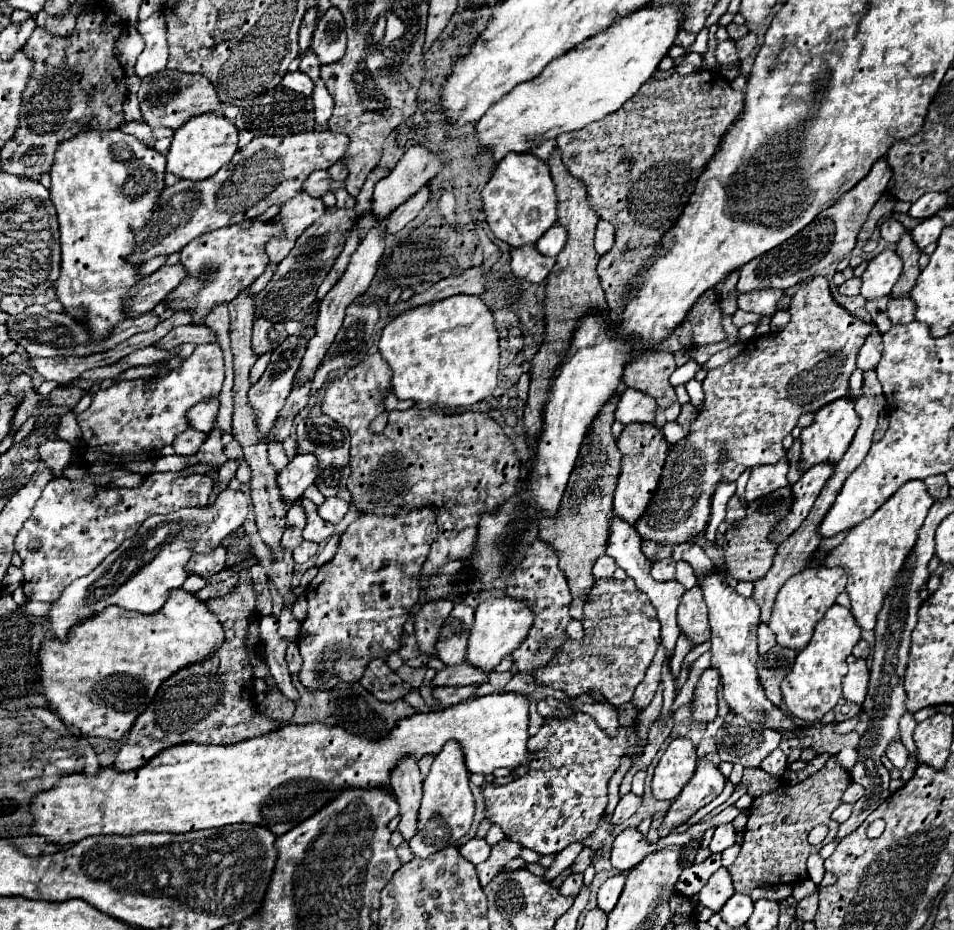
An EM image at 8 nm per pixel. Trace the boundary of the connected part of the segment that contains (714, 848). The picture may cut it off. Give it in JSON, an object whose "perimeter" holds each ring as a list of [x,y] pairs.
{"perimeter":[[[724,823],[724,825],[718,825],[716,831],[714,831],[714,837],[710,841],[710,851],[712,853],[720,853],[724,851],[726,847],[734,845],[736,841],[736,831],[732,827],[732,823]]]}

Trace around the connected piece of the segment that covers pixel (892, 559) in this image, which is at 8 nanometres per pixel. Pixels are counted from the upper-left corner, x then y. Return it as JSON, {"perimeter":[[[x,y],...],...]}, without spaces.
{"perimeter":[[[910,481],[902,485],[902,489],[898,489],[878,511],[874,511],[874,515],[858,523],[846,535],[846,539],[830,551],[824,565],[842,563],[842,567],[846,569],[848,573],[846,593],[850,595],[850,611],[854,615],[854,621],[858,621],[856,625],[860,629],[872,631],[876,627],[878,613],[884,605],[886,593],[894,585],[896,575],[902,569],[910,549],[916,545],[918,531],[932,503],[934,501],[926,491],[924,481]]]}

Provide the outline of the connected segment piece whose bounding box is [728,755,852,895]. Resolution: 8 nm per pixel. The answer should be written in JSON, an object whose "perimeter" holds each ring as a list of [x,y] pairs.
{"perimeter":[[[830,755],[826,765],[808,779],[796,785],[780,785],[776,791],[756,797],[750,805],[742,851],[736,861],[728,867],[734,881],[734,889],[738,893],[750,895],[752,889],[760,885],[796,885],[808,879],[806,859],[808,855],[820,851],[820,847],[812,847],[808,843],[808,833],[816,825],[826,825],[830,831],[824,843],[836,837],[838,823],[832,823],[830,813],[842,803],[842,793],[850,783],[852,779],[848,775],[846,781],[846,771],[836,761],[836,755]]]}

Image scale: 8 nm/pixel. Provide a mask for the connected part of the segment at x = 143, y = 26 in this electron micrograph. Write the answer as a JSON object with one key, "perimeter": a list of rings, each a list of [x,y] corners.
{"perimeter":[[[152,13],[146,21],[138,23],[138,33],[142,35],[146,47],[140,53],[134,73],[142,79],[148,75],[158,73],[166,67],[168,61],[168,45],[166,45],[166,23],[162,13]]]}

